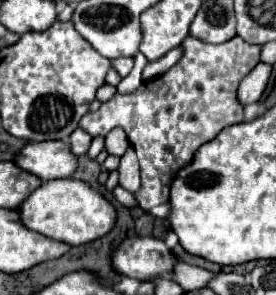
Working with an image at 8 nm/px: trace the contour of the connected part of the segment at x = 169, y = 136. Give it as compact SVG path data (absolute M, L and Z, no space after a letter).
M188 36L184 38L182 48L184 48L182 60L176 66L172 66L168 72L148 82L142 82L142 86L132 94L126 94L126 96L116 94L112 100L104 102L96 112L88 112L84 120L80 120L80 128L90 132L92 136L98 136L98 134L106 136L116 126L126 130L128 142L138 154L140 172L142 172L142 186L136 192L136 200L140 208L146 212L168 200L174 176L178 174L178 170L182 170L186 164L192 162L196 150L202 144L216 138L218 132L224 130L226 126L244 122L244 106L238 100L238 84L244 76L248 76L260 64L260 46L248 44L240 36L234 36L232 40L218 46L212 46L208 42L196 40L194 36Z

